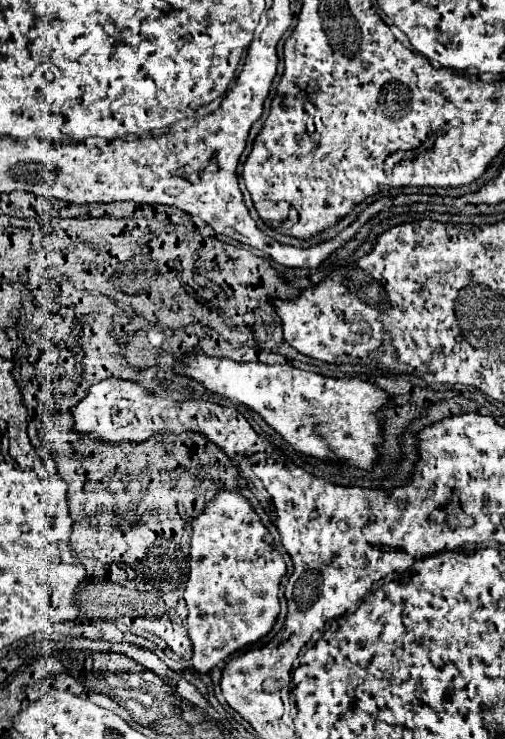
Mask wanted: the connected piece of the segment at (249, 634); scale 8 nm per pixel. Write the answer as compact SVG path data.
M220 490L210 500L204 512L192 522L192 550L190 550L190 574L184 590L188 604L188 636L194 646L192 666L198 672L210 672L216 664L224 662L236 650L264 638L280 614L278 586L286 574L286 564L278 552L272 534L254 512L252 504L238 492Z

